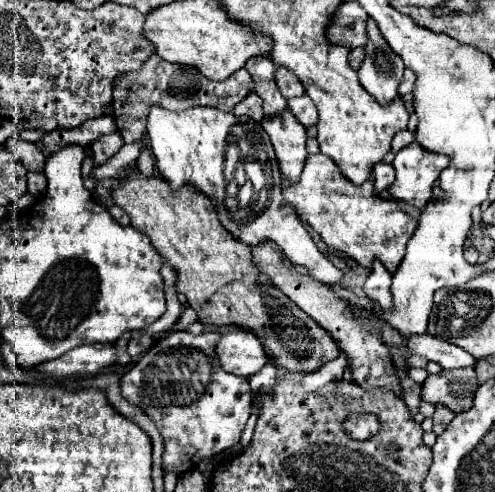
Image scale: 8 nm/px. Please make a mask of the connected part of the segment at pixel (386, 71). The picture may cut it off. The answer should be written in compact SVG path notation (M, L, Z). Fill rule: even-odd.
M372 18L366 20L366 34L368 34L368 42L364 44L366 54L358 68L358 80L364 86L364 90L370 96L374 96L378 104L390 104L398 96L396 88L402 80L404 64L400 56L396 56L392 48L388 48Z

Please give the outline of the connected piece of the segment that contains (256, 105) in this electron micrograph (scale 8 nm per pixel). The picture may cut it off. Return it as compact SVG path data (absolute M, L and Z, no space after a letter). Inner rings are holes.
M250 94L246 96L240 104L236 104L236 112L252 112L252 118L256 122L260 122L264 118L264 112L260 110L260 96L258 94Z

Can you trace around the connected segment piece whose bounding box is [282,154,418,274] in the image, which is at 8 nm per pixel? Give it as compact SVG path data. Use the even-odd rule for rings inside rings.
M314 154L306 158L304 172L296 184L282 184L282 194L288 204L292 204L296 216L310 224L330 246L356 260L364 268L372 268L374 260L380 260L390 274L396 272L404 258L406 244L412 238L418 220L410 218L392 200L382 200L374 196L374 180L370 178L362 186L354 186L350 180L338 174L332 160L324 154Z

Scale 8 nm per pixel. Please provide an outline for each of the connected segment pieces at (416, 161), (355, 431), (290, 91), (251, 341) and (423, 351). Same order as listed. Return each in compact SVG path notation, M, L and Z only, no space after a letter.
M412 142L396 154L392 164L396 168L396 180L388 190L390 196L422 210L434 198L434 182L450 160L444 154L428 152Z
M352 414L346 422L344 428L354 440L368 440L378 432L378 420L372 414Z
M278 66L278 68L276 68L274 80L276 80L276 84L278 84L280 94L282 94L286 100L304 94L304 86L300 84L300 80L296 80L296 76L292 76L292 72L288 72L284 66Z
M244 330L222 334L220 342L216 344L216 356L220 358L220 366L224 372L244 378L252 376L264 364L268 364L260 340L252 332Z
M428 334L416 336L416 340L408 340L408 348L412 348L412 354L426 356L432 362L438 362L442 368L476 368L476 358L472 358L462 348L456 348L454 344L448 344L444 340L436 340Z

